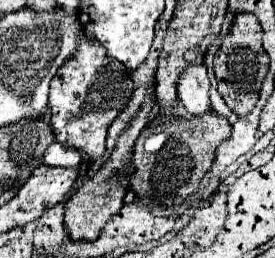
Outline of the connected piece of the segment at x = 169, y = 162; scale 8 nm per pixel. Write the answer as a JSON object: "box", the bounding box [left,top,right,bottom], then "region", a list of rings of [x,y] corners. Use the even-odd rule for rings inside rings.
{"box":[127,103,231,209],"region":[[[177,103],[177,107],[165,111],[161,117],[155,117],[143,129],[139,141],[135,143],[135,149],[133,149],[133,155],[131,155],[131,167],[133,167],[133,171],[131,171],[131,175],[127,175],[127,181],[129,181],[127,191],[133,191],[135,197],[139,201],[143,201],[147,207],[151,203],[157,205],[157,207],[165,207],[165,209],[167,207],[179,207],[179,205],[183,205],[197,191],[197,187],[199,187],[201,179],[205,177],[205,173],[211,171],[213,161],[215,161],[215,151],[217,151],[219,143],[225,141],[225,139],[229,139],[229,137],[231,137],[231,125],[229,125],[227,119],[215,115],[213,111],[209,111],[203,119],[195,119],[195,117],[187,115],[187,109],[181,103]],[[157,133],[167,133],[167,141],[163,143],[163,147],[155,155],[149,155],[143,149],[143,143],[145,143],[145,139],[149,135],[157,135]]]}

